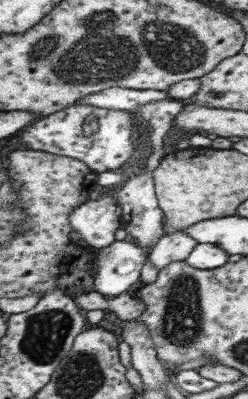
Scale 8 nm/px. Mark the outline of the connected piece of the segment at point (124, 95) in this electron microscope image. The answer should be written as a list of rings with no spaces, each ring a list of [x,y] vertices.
[[[113,86],[112,88],[105,88],[100,92],[89,94],[86,98],[77,100],[75,104],[89,104],[90,106],[107,108],[108,110],[131,110],[134,113],[140,104],[146,104],[150,100],[166,98],[165,91],[136,90]]]

